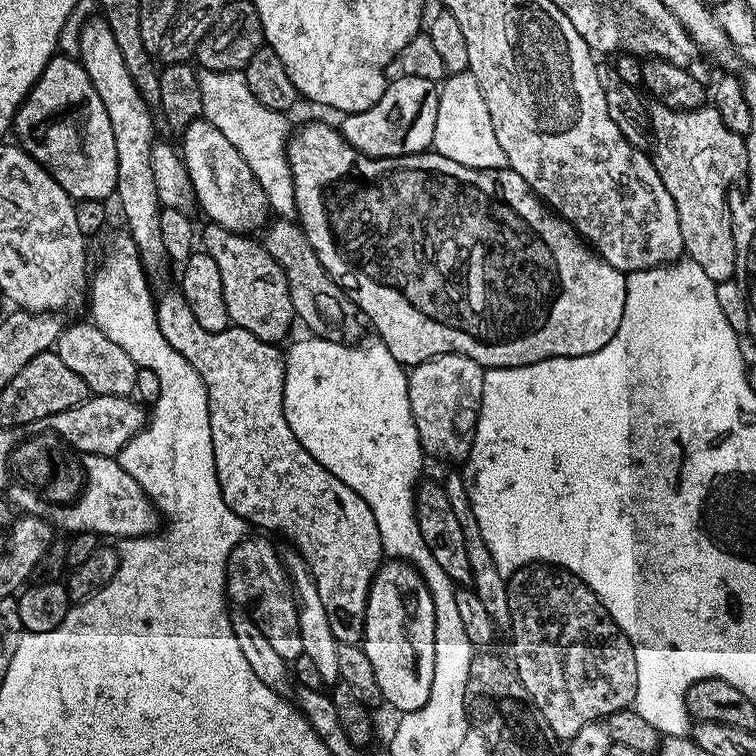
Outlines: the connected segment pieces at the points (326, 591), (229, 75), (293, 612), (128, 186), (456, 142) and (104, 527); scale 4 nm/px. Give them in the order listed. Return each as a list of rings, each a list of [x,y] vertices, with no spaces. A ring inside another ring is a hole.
[[[179,290],[164,292],[161,296],[159,293],[156,300],[156,317],[158,318],[158,328],[162,330],[162,338],[166,338],[166,342],[170,342],[170,346],[174,346],[174,350],[178,350],[178,354],[182,354],[182,358],[186,358],[186,362],[190,362],[190,366],[194,366],[194,370],[198,370],[198,374],[208,391],[210,438],[214,442],[214,466],[226,506],[230,506],[230,510],[234,510],[234,514],[238,514],[249,525],[257,524],[260,527],[257,529],[263,530],[265,533],[273,534],[272,532],[280,531],[296,547],[293,549],[298,550],[298,554],[304,559],[308,566],[308,572],[318,586],[318,595],[322,597],[322,606],[326,610],[326,619],[330,622],[330,630],[334,630],[334,638],[340,645],[360,644],[364,639],[368,591],[376,572],[385,559],[382,538],[378,534],[378,522],[374,522],[374,514],[370,510],[370,506],[366,506],[366,502],[362,502],[362,498],[358,498],[358,494],[354,494],[354,490],[350,490],[350,486],[346,486],[346,482],[338,482],[338,478],[334,478],[334,474],[330,474],[330,470],[326,470],[326,466],[322,466],[317,460],[310,458],[310,454],[306,454],[302,442],[298,442],[298,438],[294,438],[294,430],[290,430],[284,413],[284,356],[282,352],[279,352],[281,349],[275,344],[262,342],[254,333],[235,326],[230,326],[225,332],[202,330],[202,326],[198,326],[198,322],[194,318],[194,314],[190,314],[190,306],[186,306],[184,295]]]
[[[201,69],[197,76],[199,78],[199,88],[202,90],[203,119],[208,120],[220,134],[229,139],[243,158],[250,166],[251,172],[262,186],[266,193],[269,209],[277,217],[292,218],[296,216],[296,199],[294,198],[294,182],[292,181],[292,171],[288,165],[288,153],[286,151],[286,141],[289,139],[288,116],[283,112],[275,112],[262,105],[258,98],[251,93],[246,83],[243,71],[206,71]]]
[[[252,534],[245,535],[245,538],[241,544],[236,544],[234,546],[234,550],[230,554],[230,558],[228,559],[228,570],[226,573],[226,596],[229,601],[233,605],[236,603],[235,607],[237,609],[243,610],[247,612],[248,617],[254,621],[254,623],[258,626],[258,630],[262,630],[262,634],[266,634],[266,638],[270,641],[270,646],[274,646],[274,651],[278,654],[282,654],[282,658],[289,662],[296,661],[300,656],[304,655],[304,651],[302,650],[302,630],[298,630],[298,606],[296,605],[296,594],[292,591],[292,582],[288,579],[288,570],[285,564],[285,561],[280,560],[280,556],[276,553],[276,548],[271,544],[269,537],[264,534],[256,534],[260,536],[252,536]]]
[[[104,18],[89,20],[80,31],[78,59],[86,74],[90,74],[90,82],[94,90],[98,90],[98,98],[102,98],[106,114],[110,114],[110,126],[114,126],[118,170],[114,196],[115,199],[120,199],[120,208],[124,211],[125,222],[128,223],[127,235],[131,236],[145,269],[160,268],[166,264],[166,257],[162,246],[162,230],[158,226],[162,205],[158,190],[154,187],[154,170],[150,166],[154,143],[153,109],[143,100],[134,79],[126,70],[125,59],[122,58],[114,34]]]
[[[458,72],[449,75],[439,85],[440,101],[438,102],[438,122],[434,122],[434,138],[432,148],[438,154],[450,158],[450,162],[458,162],[471,168],[506,168],[508,159],[502,154],[502,146],[498,146],[498,138],[494,135],[494,122],[490,122],[490,110],[486,110],[486,98],[482,98],[482,90],[472,73]]]
[[[88,454],[86,482],[88,492],[84,492],[84,500],[80,500],[76,508],[68,508],[68,512],[56,512],[56,508],[36,508],[36,503],[30,502],[30,498],[25,495],[18,498],[18,503],[24,507],[25,513],[43,516],[57,529],[65,528],[68,534],[94,532],[100,538],[116,536],[120,540],[132,540],[135,536],[153,535],[161,527],[162,517],[153,506],[152,499],[130,474],[126,474],[126,470],[122,470],[119,459]]]

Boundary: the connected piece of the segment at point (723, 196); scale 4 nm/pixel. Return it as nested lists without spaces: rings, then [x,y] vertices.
[[[653,103],[647,114],[652,165],[658,170],[658,178],[662,178],[662,186],[670,190],[674,206],[678,206],[678,226],[682,226],[687,259],[698,262],[711,281],[724,283],[733,279],[736,255],[728,187],[735,180],[743,181],[748,171],[745,137],[722,122],[714,106],[688,111]]]

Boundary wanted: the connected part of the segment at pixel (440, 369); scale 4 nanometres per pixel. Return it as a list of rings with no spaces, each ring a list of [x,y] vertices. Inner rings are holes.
[[[442,354],[430,358],[426,362],[415,365],[408,372],[408,389],[410,390],[410,408],[414,414],[414,422],[418,426],[420,444],[429,457],[437,456],[440,460],[467,460],[472,451],[472,439],[476,433],[476,423],[482,402],[482,382],[485,369],[468,356],[458,354]]]

